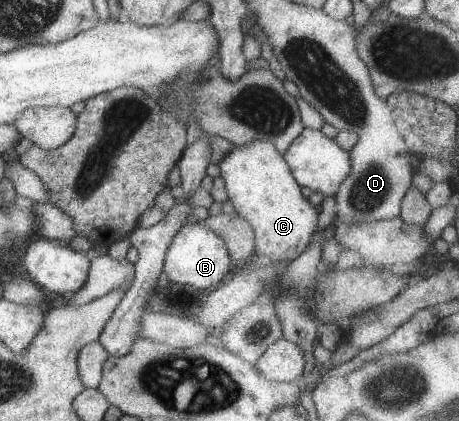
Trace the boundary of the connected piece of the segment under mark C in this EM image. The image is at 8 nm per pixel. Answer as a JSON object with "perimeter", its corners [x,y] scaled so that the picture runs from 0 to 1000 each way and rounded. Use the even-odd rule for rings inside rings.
{"perimeter":[[[575,333],[508,344],[473,394],[486,425],[495,473],[510,501],[551,546],[553,608],[582,608],[588,622],[645,615],[675,577],[691,542],[686,492],[656,466],[617,368]]]}

